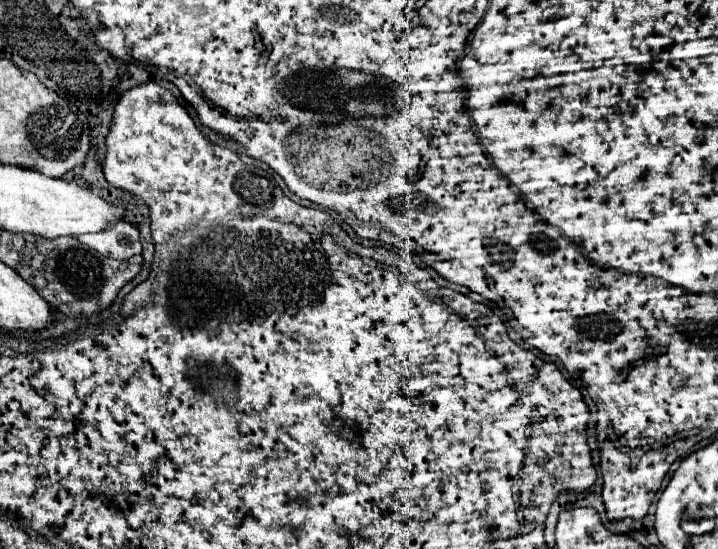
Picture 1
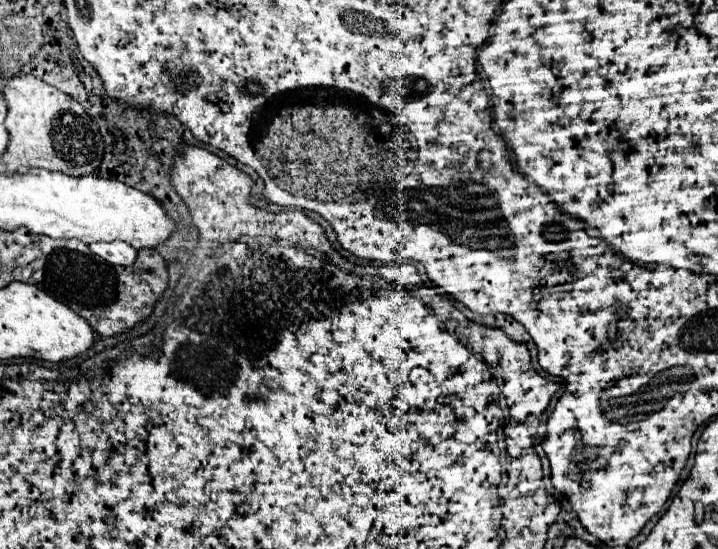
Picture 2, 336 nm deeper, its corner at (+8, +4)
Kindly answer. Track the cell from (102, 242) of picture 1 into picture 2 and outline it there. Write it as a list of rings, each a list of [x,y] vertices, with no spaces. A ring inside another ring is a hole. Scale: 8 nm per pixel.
[[[112,241],[112,243],[92,243],[90,251],[104,261],[112,265],[132,265],[136,259],[136,249],[126,245],[124,241]]]

